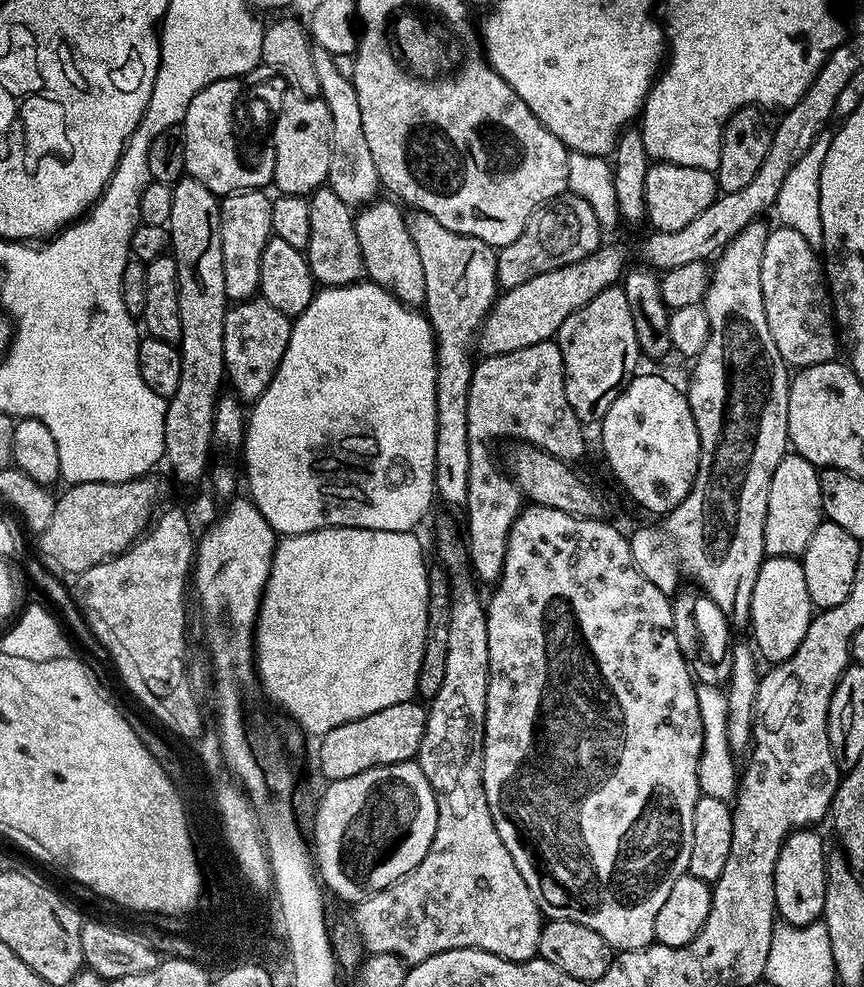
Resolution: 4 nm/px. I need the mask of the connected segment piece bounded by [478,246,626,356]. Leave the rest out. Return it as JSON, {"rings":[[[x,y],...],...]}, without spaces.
{"rings":[[[601,246],[594,254],[578,262],[555,268],[546,274],[538,274],[530,278],[530,282],[522,282],[522,286],[501,291],[484,323],[480,325],[479,351],[481,348],[484,356],[497,356],[553,339],[562,322],[566,322],[574,310],[586,306],[586,302],[602,294],[602,290],[613,287],[625,271],[623,250]]]}

